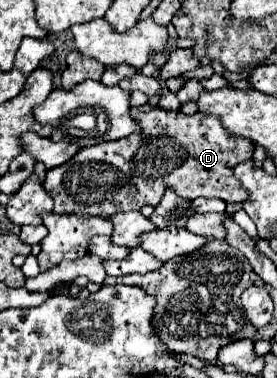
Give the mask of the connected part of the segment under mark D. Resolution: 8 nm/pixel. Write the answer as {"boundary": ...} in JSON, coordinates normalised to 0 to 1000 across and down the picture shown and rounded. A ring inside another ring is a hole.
{"boundary":[[[552,272],[473,283],[473,310],[509,331],[502,352],[437,373],[300,389],[249,431],[170,452],[155,489],[199,526],[199,563],[401,574],[516,542],[560,548],[596,500],[625,500],[675,526],[783,521],[819,537],[877,537],[892,526],[892,505],[848,474],[841,447],[848,431],[913,415],[921,384],[899,368],[848,368],[762,304],[596,294]]]}

